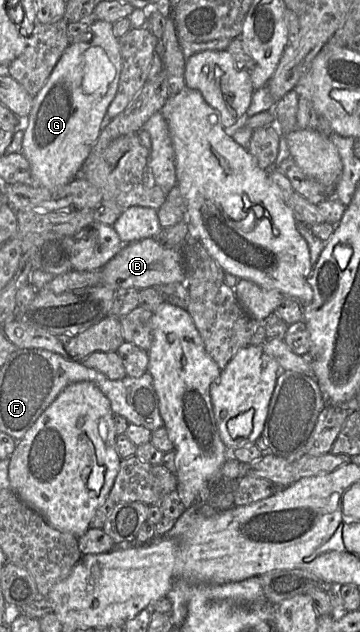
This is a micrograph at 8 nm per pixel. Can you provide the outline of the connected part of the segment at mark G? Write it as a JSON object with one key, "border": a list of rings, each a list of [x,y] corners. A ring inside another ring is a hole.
{"border":[[[93,20],[90,31],[82,36],[82,41],[71,43],[58,63],[54,67],[51,75],[48,77],[44,86],[40,89],[33,99],[33,105],[28,117],[24,120],[24,137],[22,142],[22,154],[26,157],[30,164],[33,183],[47,189],[57,189],[70,183],[73,179],[80,175],[80,170],[86,159],[88,158],[93,146],[95,145],[100,133],[101,123],[107,112],[110,103],[113,101],[119,86],[119,79],[122,69],[122,57],[119,39],[113,33],[113,24],[103,20]]]}

